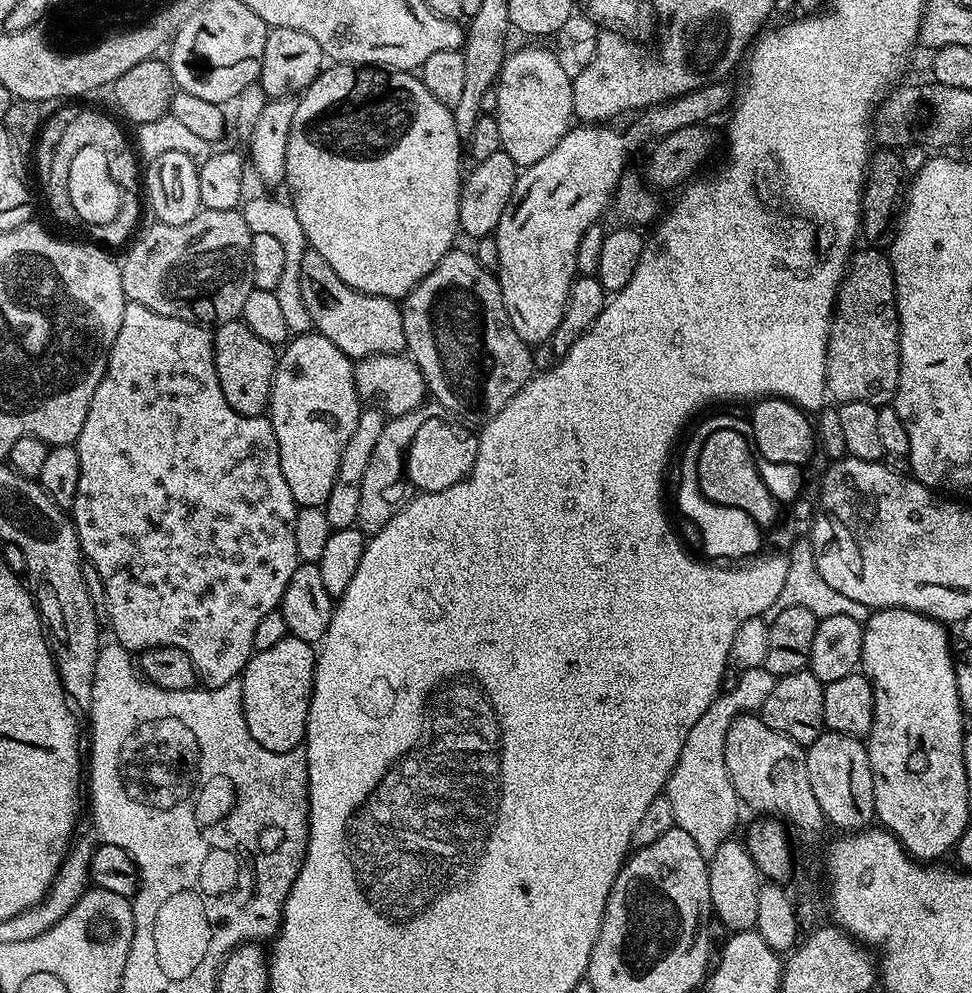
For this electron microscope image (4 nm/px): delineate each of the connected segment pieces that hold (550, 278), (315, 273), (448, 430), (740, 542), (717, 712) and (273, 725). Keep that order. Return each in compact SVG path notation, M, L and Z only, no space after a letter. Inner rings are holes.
M713 82L705 84L703 88L695 88L693 92L688 92L684 96L676 96L672 100L665 100L663 104L653 104L651 108L643 109L635 113L633 124L628 124L624 128L624 132L620 128L612 128L608 122L584 122L579 126L573 126L568 129L568 133L562 138L562 142L558 142L558 146L554 146L554 150L550 150L550 154L546 154L546 158L542 158L542 162L534 162L529 168L523 169L517 175L516 185L514 186L514 194L510 194L510 202L506 202L506 210L502 210L502 222L498 222L495 230L495 238L498 244L498 279L500 281L500 289L502 290L502 298L506 302L506 310L510 322L514 326L514 330L518 330L518 338L522 338L529 346L535 346L551 341L554 330L558 330L558 322L562 322L562 314L568 305L568 295L570 294L570 286L576 279L578 273L576 270L576 255L578 254L578 242L582 242L582 234L586 234L586 230L591 224L597 223L601 219L600 215L604 212L604 207L609 207L610 201L613 199L617 185L620 184L620 177L625 175L628 164L628 155L635 148L640 148L644 143L655 141L657 138L670 134L674 130L682 130L682 126L694 126L695 124L704 124L708 122L711 116L716 116L719 112L727 113L730 105L734 100L734 92L727 88L727 83Z
M304 250L299 255L302 301L315 331L330 338L330 342L334 342L342 354L356 362L367 356L394 355L405 351L400 304L393 297L371 296L342 282L342 278L334 274L334 266L330 266L322 254Z
M430 416L411 440L408 454L405 456L405 475L409 483L420 492L448 489L472 472L479 449L480 440L475 433L461 435L446 421Z
M712 416L702 421L698 428L691 434L680 464L680 478L676 490L676 504L679 510L696 526L702 546L705 552L714 560L734 562L736 558L750 558L759 553L761 529L753 522L749 515L734 507L724 507L706 499L701 493L697 480L697 454L702 448L702 443L707 435L717 429L732 428L745 435L751 433L751 423L744 417L734 418L732 416Z
M762 666L745 667L738 686L729 692L721 691L716 700L706 706L706 714L690 726L690 734L686 734L682 754L678 754L678 762L666 785L666 795L675 827L686 830L686 834L694 838L694 846L698 846L705 858L711 858L714 850L733 835L732 827L742 809L740 795L734 790L726 770L726 730L730 730L730 722L734 722L736 716L763 709L776 682L777 677L771 676Z
M287 635L282 642L270 646L270 650L256 652L249 658L239 682L246 726L250 726L250 734L254 734L258 746L289 752L303 745L316 673L316 653L313 645Z

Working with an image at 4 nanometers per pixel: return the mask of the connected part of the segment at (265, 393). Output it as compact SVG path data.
M243 319L228 320L224 324L215 325L212 332L212 345L214 346L214 366L218 374L218 382L222 386L222 394L226 394L226 402L238 410L243 416L262 416L269 411L272 402L272 379L276 373L278 352L273 345L262 342L250 326L244 324Z

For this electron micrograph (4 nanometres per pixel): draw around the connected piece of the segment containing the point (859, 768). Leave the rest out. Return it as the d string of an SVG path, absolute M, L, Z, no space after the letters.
M823 731L814 743L807 745L806 774L810 774L810 790L818 798L825 821L840 830L869 827L876 815L874 778L865 741L859 736Z

